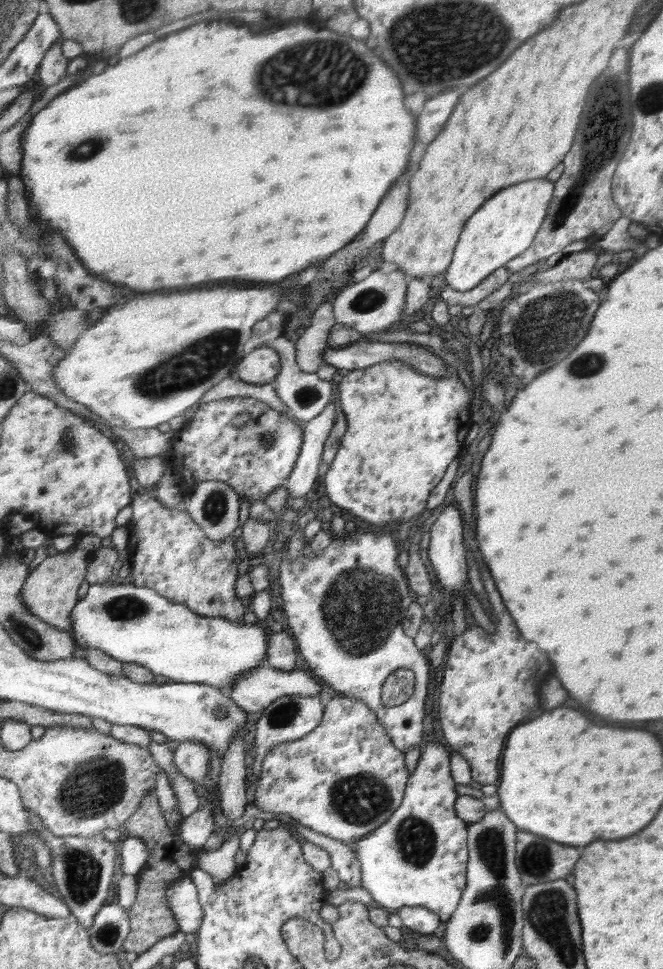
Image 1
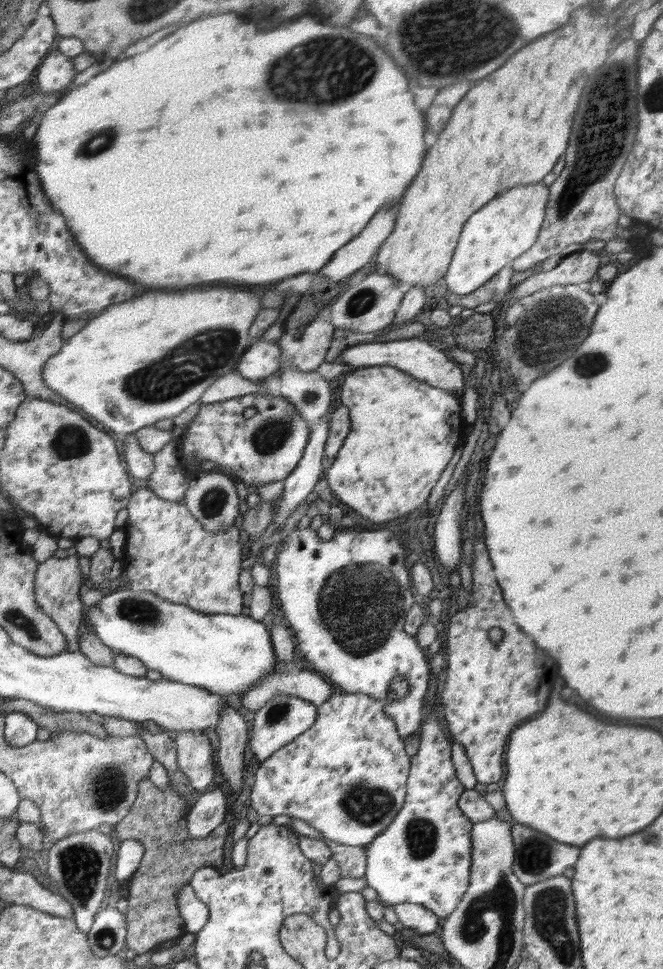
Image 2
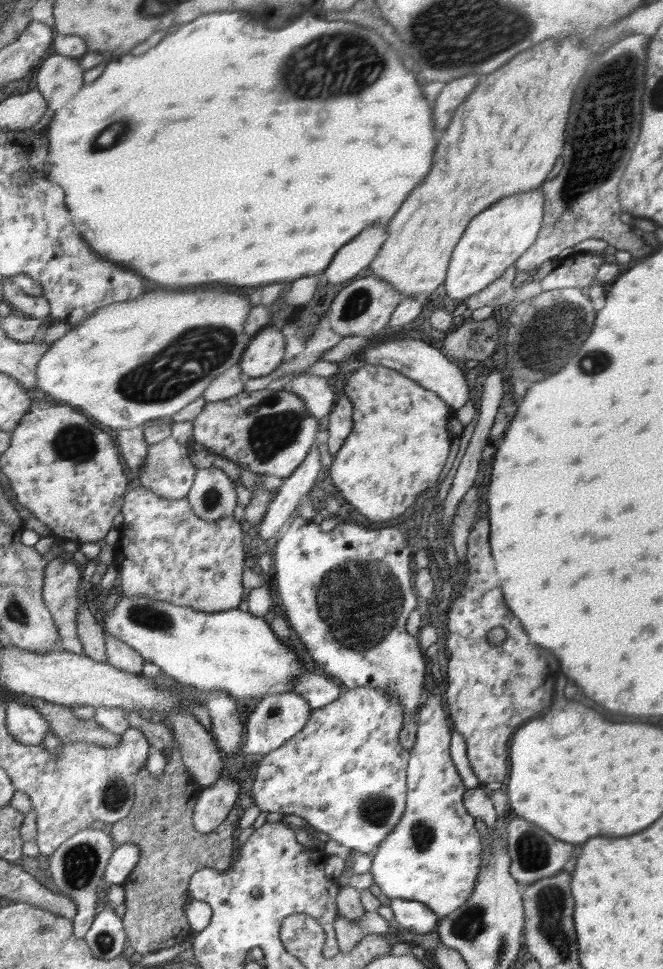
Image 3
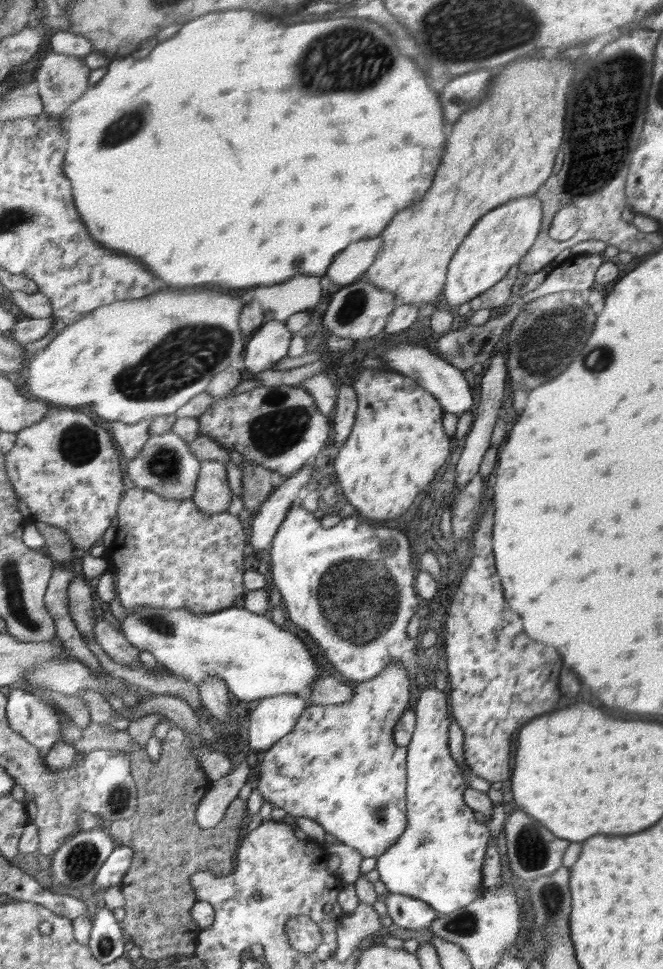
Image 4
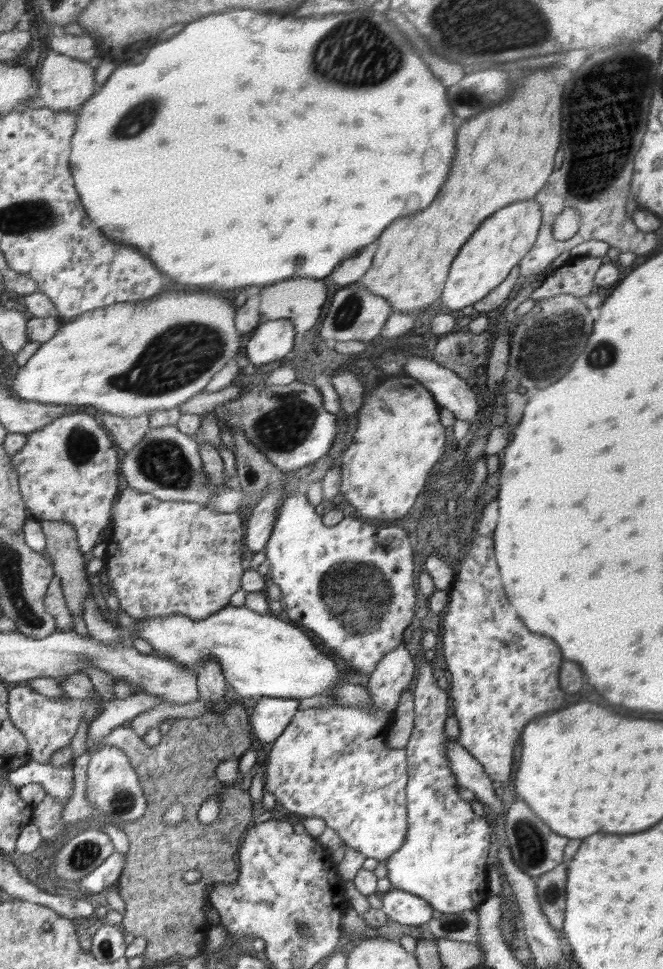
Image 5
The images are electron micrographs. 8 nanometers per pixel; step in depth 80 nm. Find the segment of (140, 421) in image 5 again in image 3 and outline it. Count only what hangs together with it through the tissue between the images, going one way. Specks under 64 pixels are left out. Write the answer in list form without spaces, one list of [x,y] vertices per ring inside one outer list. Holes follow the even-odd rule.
[[[152,421],[145,422],[130,430],[118,430],[118,442],[120,451],[124,456],[124,462],[128,463],[129,470],[139,472],[139,468],[148,457],[148,445],[144,430],[146,426],[152,425]]]

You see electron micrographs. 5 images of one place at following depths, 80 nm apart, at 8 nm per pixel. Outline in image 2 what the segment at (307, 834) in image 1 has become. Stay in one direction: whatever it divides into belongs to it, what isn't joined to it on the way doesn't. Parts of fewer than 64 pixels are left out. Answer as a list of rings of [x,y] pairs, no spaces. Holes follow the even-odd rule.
[[[326,839],[325,843],[331,852],[331,859],[335,860],[341,878],[362,878],[365,876],[366,853],[361,846],[348,846]]]

